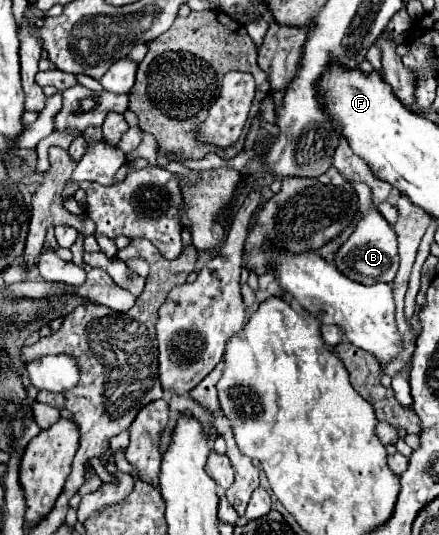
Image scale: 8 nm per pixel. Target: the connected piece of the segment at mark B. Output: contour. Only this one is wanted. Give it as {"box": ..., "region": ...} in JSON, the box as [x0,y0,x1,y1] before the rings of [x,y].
{"box":[334,205,398,285],"region":[[[360,205],[360,211],[362,211],[362,219],[358,219],[350,239],[346,239],[346,243],[342,243],[342,247],[336,251],[334,265],[350,279],[356,279],[366,285],[374,285],[378,281],[392,283],[398,271],[396,233],[374,205]]]}

